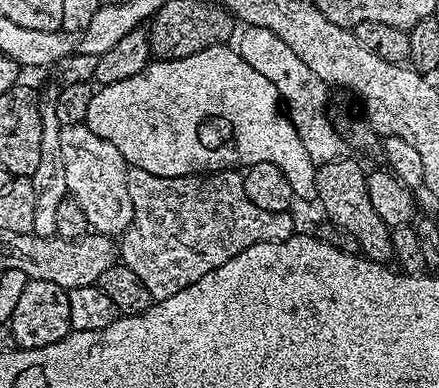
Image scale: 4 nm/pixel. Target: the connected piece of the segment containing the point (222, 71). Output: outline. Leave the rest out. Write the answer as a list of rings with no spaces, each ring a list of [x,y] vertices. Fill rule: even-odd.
[[[228,44],[211,46],[202,52],[194,52],[194,56],[149,61],[148,67],[138,72],[138,76],[100,86],[93,93],[90,112],[86,112],[84,122],[94,136],[102,136],[102,140],[114,144],[129,167],[142,168],[142,172],[181,178],[187,174],[274,164],[284,170],[297,199],[315,199],[317,163],[310,160],[292,119],[282,112],[280,93],[262,72],[246,64],[239,49],[232,48]]]

